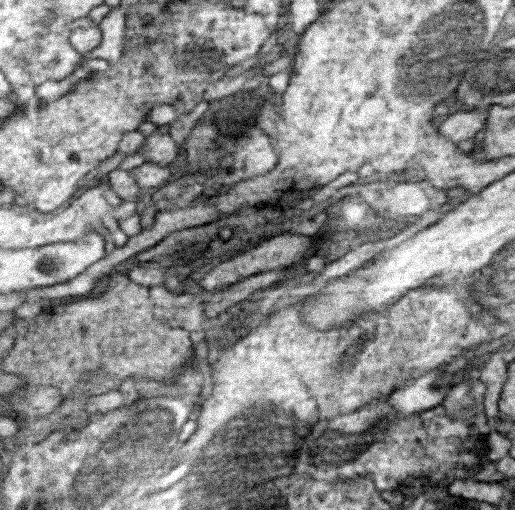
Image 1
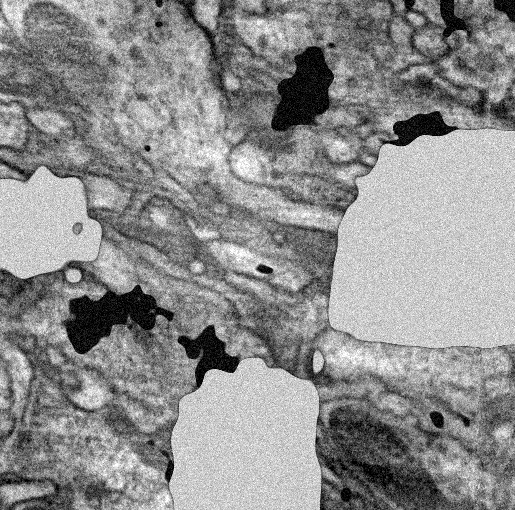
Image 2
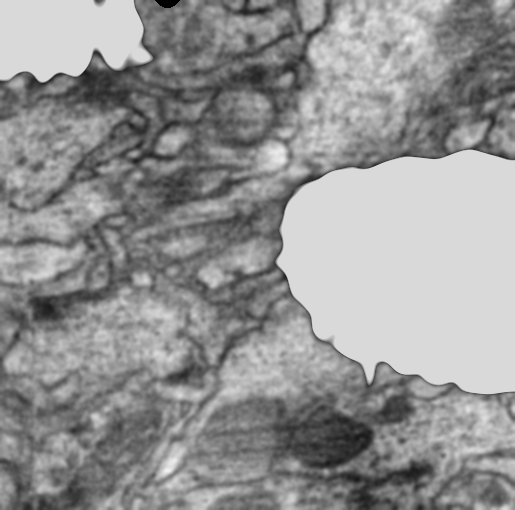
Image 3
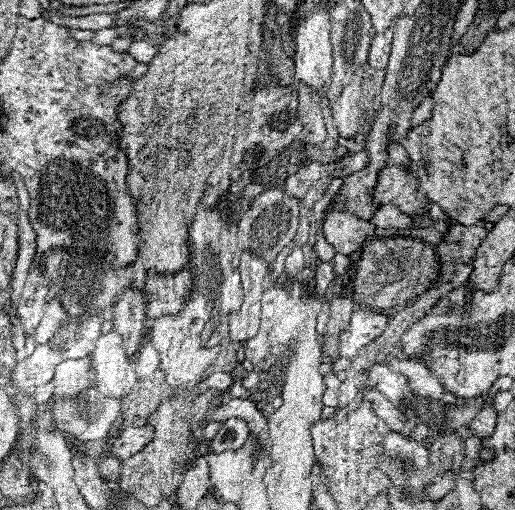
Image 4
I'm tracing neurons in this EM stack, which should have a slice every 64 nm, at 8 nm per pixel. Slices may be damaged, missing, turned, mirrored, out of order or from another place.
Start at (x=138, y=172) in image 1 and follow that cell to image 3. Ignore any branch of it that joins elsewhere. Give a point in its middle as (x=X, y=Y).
(x=159, y=168)

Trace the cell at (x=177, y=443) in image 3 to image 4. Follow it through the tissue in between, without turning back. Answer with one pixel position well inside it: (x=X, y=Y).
(x=54, y=317)

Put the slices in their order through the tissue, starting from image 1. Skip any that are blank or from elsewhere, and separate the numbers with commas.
1, 2, 3, 4

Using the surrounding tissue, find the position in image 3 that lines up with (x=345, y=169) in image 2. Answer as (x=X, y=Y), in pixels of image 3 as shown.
(x=159, y=164)

